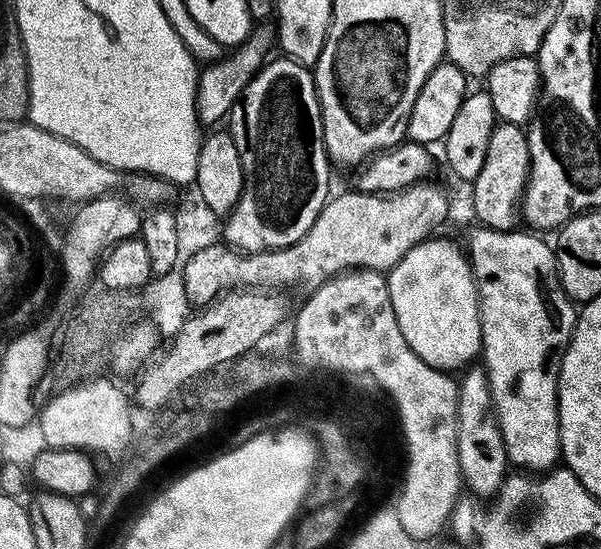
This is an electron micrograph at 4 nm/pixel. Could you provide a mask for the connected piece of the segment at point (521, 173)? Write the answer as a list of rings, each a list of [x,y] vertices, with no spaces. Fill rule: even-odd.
[[[496,123],[489,134],[488,149],[481,172],[470,185],[471,208],[480,225],[495,228],[498,232],[510,232],[516,227],[521,216],[521,201],[527,191],[527,177],[531,175],[527,133],[520,125]]]

